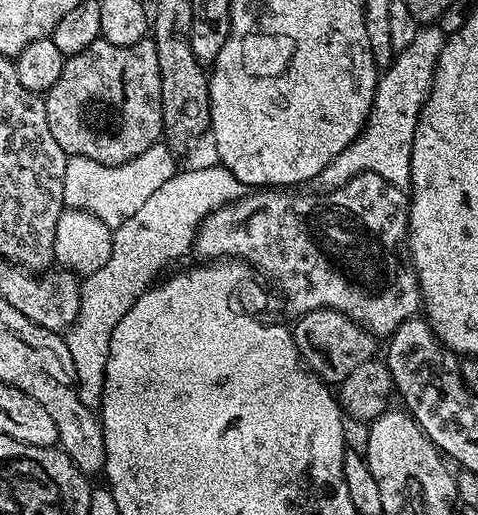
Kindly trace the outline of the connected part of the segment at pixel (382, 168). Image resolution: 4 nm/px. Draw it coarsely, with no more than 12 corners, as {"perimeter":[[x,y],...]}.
{"perimeter":[[426,25],[378,76],[323,188],[365,171],[409,188],[416,125],[447,38]]}

